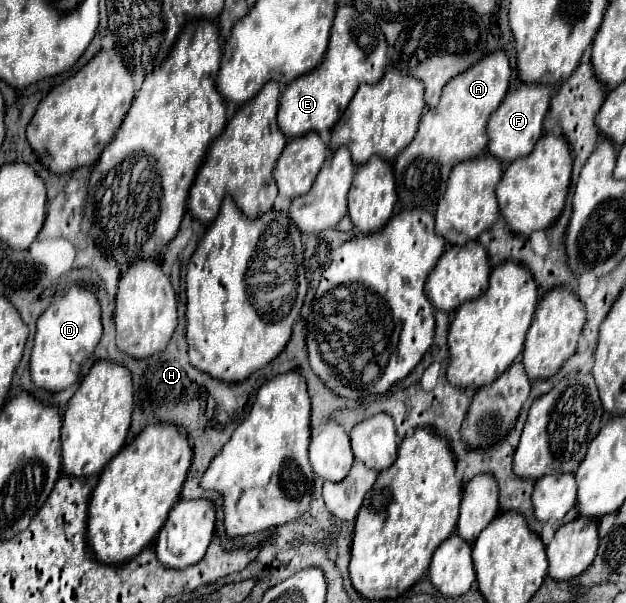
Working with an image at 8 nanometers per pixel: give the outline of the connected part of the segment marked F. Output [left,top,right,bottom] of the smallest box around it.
[488,82,554,162]

